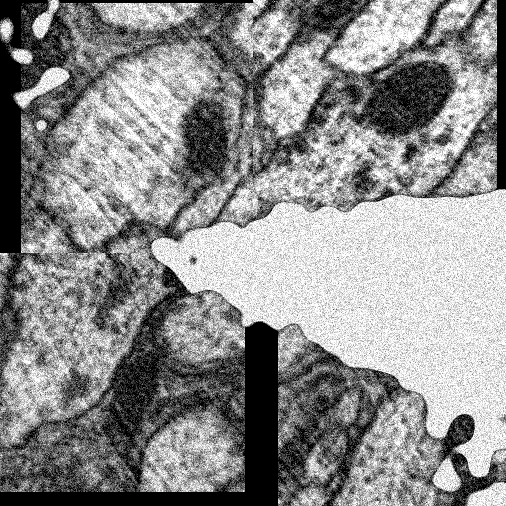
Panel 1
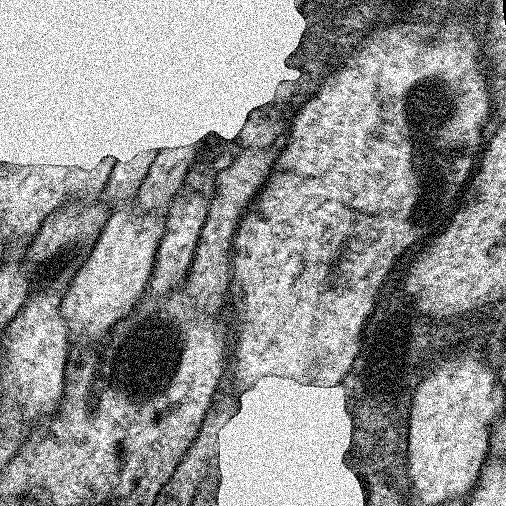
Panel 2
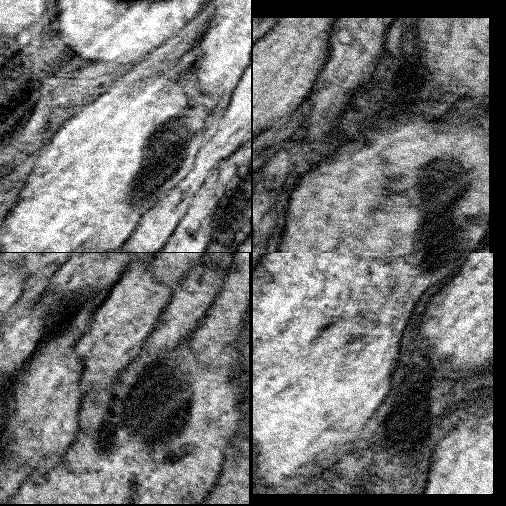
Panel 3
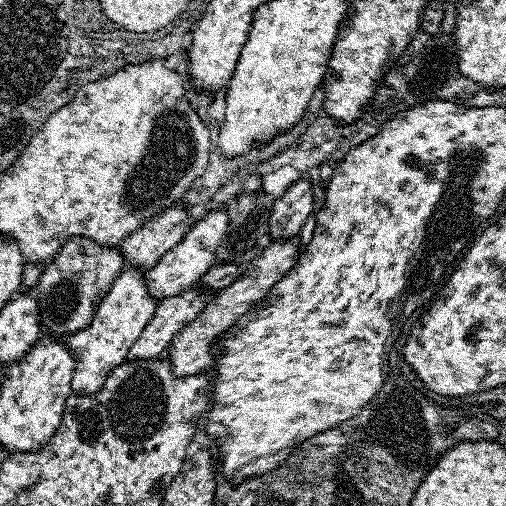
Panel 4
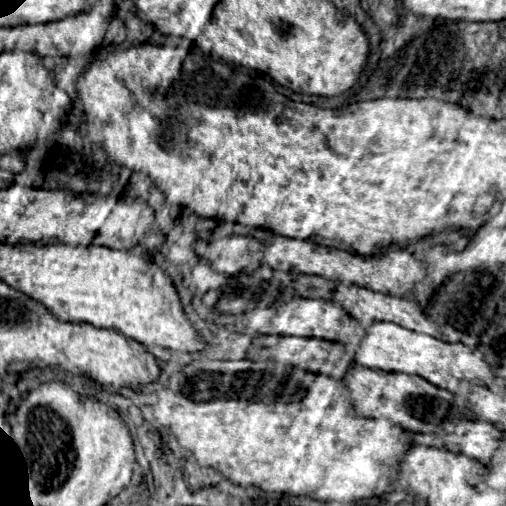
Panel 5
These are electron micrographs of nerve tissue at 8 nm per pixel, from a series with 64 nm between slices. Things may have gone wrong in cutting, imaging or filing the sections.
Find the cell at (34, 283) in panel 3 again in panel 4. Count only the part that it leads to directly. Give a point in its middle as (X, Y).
(31, 274)

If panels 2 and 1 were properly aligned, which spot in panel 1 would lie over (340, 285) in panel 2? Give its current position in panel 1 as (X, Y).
(107, 326)

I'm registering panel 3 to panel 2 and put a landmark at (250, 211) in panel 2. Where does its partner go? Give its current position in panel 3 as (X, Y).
(258, 273)

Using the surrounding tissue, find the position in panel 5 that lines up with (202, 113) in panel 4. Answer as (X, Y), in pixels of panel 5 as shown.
(161, 363)

